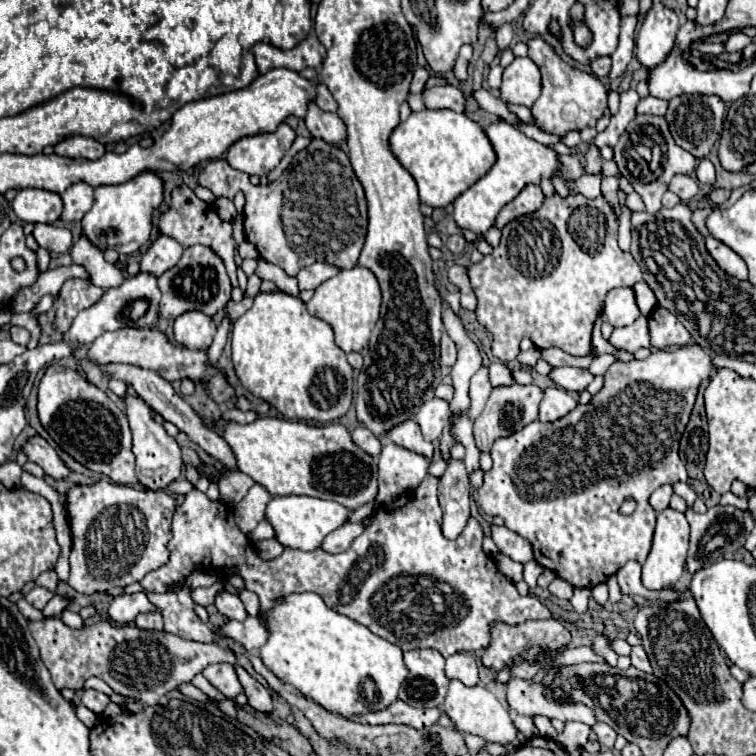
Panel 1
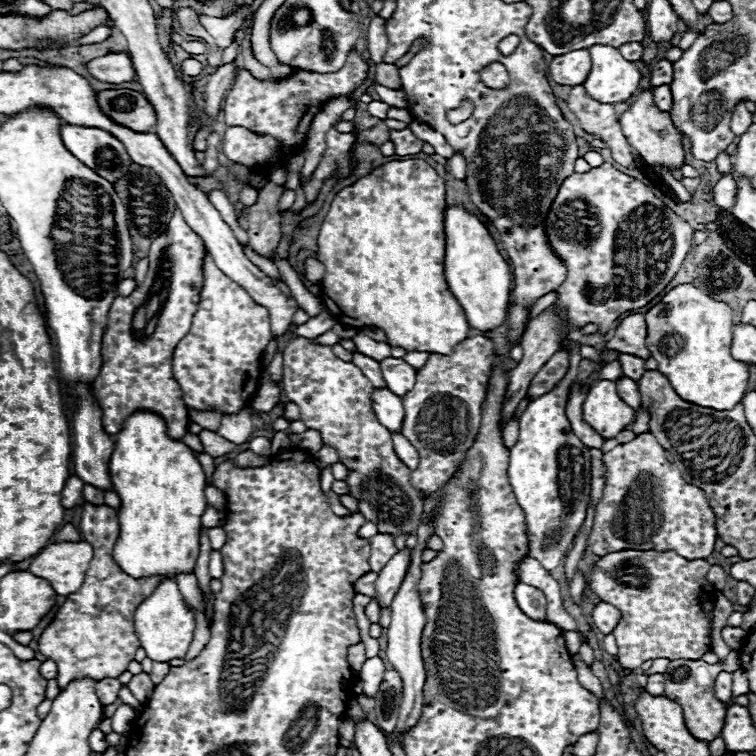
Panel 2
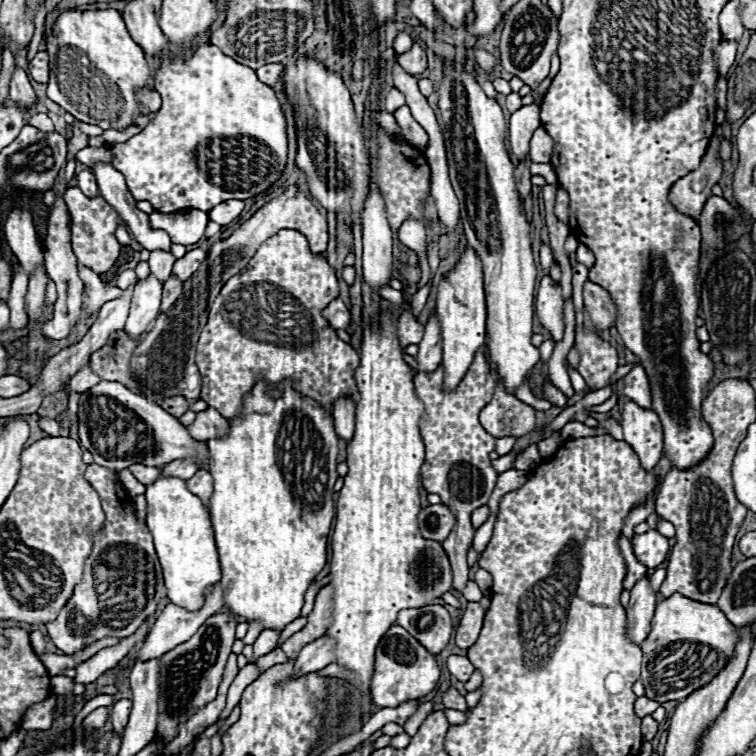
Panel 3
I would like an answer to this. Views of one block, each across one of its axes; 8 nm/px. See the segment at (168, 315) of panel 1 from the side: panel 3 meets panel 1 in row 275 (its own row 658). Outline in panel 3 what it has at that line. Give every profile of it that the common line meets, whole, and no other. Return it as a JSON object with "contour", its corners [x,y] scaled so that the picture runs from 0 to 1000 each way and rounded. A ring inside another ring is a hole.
{"contour":[[[288,810],[278,815],[262,836],[249,847],[235,852],[230,860],[214,868],[212,884],[212,952],[209,952],[209,974],[214,979],[225,979],[233,974],[233,963],[259,942],[259,937],[270,934],[275,926],[286,923],[288,905],[294,899],[296,878],[307,860],[312,817],[304,810]]]}

